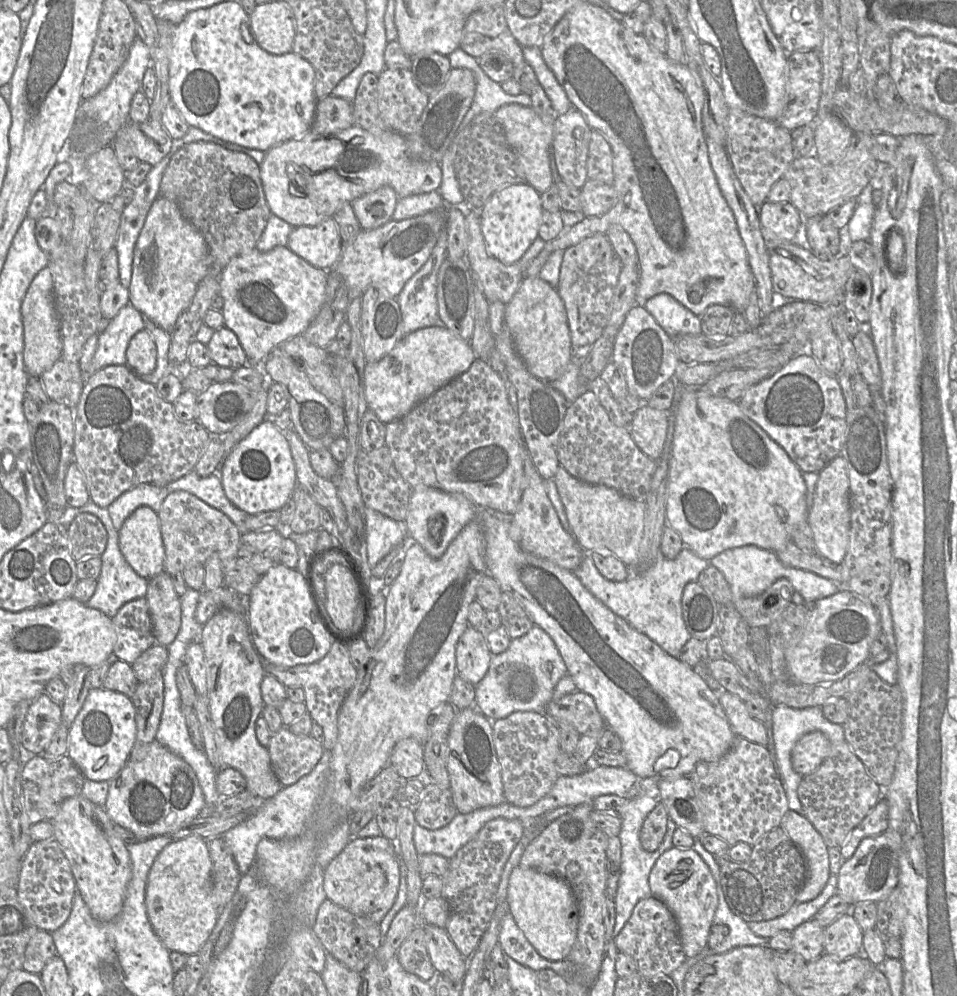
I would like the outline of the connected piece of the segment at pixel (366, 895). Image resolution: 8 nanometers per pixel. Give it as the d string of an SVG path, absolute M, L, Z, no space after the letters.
M382 835L367 838L352 836L324 870L323 888L328 900L379 924L395 903L400 875L400 857L389 839Z

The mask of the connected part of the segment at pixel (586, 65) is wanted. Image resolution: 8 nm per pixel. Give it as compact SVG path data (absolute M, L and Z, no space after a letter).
M582 1L570 9L545 38L540 49L546 65L551 69L557 81L565 90L573 108L580 111L585 116L590 128L600 132L610 144L613 155L614 174L612 185L617 194L617 202L605 214L584 217L579 223L569 228L564 226L556 238L545 242L541 252L528 264L525 269L525 277L538 276L549 256L556 250L566 250L586 237L598 233L605 234L610 227L617 225L629 234L636 246L640 273L637 302L644 303L647 299L665 292L673 296L679 303L697 316L701 316L709 306L714 304L729 305L734 311L744 314L744 309L749 303L752 294L756 292L756 282L748 263L747 252L739 234L734 214L721 193L710 164L702 121L705 92L699 80L685 63L677 63L670 60L665 53L656 51L642 34L634 33L622 21L617 21L604 9L588 1Z

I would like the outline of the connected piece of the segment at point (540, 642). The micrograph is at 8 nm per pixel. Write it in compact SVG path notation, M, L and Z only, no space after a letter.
M533 625L525 635L512 639L504 652L492 655L486 675L476 685L474 706L491 721L506 718L518 711L543 712L553 699L557 683L566 674L567 667L554 641L542 628Z

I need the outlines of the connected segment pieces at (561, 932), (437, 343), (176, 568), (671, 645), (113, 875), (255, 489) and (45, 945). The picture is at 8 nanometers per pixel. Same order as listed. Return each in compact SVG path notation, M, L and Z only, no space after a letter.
M519 865L511 872L506 901L517 926L542 957L550 961L568 957L577 937L579 915L576 898L565 880Z
M445 326L418 329L377 362L367 362L364 394L368 408L387 424L395 421L469 369L475 359L469 341L457 337Z
M179 490L165 498L157 514L165 548L165 573L174 575L195 565L205 565L213 553L218 554L224 575L234 568L238 559L241 534L224 513L209 506L195 495Z
M683 546L675 559L667 559L659 551L656 562L650 569L631 572L629 578L622 582L603 577L589 554L585 554L581 564L573 572L583 586L614 614L648 636L670 656L679 659L682 647L692 637L682 616L683 589L689 582L696 582L700 573L709 565L712 565L710 561Z
M82 795L66 799L52 820L53 838L69 861L76 890L92 916L101 922L114 920L122 911L131 879L131 858L127 845L118 837L115 823L103 806Z
M264 420L224 459L219 473L228 499L247 514L279 511L297 485L295 464L286 437L273 423Z
M38 930L27 944L23 969L31 973L40 974L47 962L57 954L51 933Z

